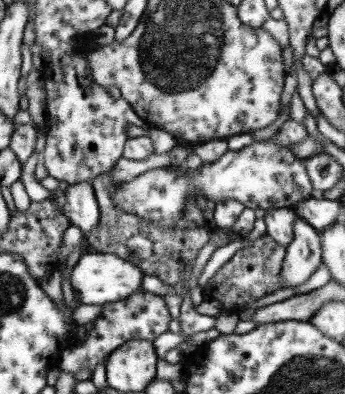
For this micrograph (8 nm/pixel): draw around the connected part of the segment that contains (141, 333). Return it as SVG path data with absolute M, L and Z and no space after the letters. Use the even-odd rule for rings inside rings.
M143 288L135 294L101 308L99 315L92 320L86 330L85 341L65 349L60 356L59 367L70 373L77 373L86 368L92 372L97 364L106 364L108 356L128 340L140 338L153 342L159 334L169 330L169 322L173 318L167 306L167 297L145 291Z

